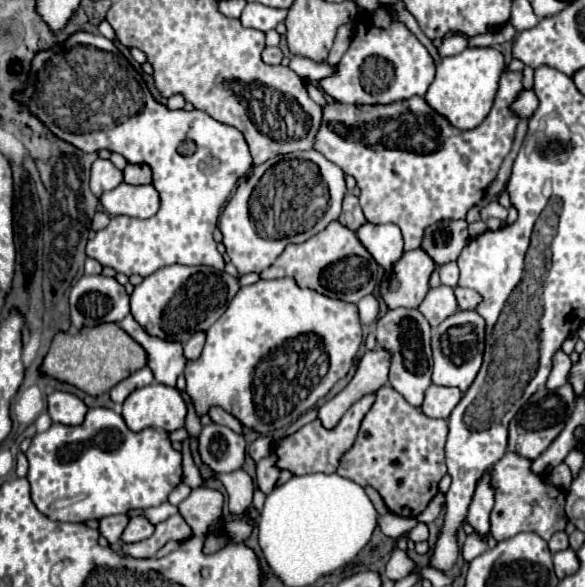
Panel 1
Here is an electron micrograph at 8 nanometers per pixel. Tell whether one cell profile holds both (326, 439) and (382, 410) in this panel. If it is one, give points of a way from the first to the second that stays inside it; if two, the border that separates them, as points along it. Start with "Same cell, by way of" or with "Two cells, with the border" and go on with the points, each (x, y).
Two cells, with the border (336, 473), (341, 456), (353, 446), (354, 439), (357, 437), (365, 414), (373, 407), (374, 399), (376, 399), (375, 393)

